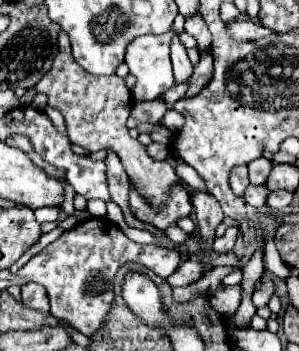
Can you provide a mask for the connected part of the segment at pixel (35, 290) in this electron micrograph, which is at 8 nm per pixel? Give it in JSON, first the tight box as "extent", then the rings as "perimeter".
{"extent":[21,283,50,313],"perimeter":[[[29,283],[29,285],[23,285],[21,287],[21,301],[25,307],[29,309],[35,309],[35,311],[41,311],[41,313],[50,313],[50,303],[47,299],[47,293],[45,289],[41,289],[41,285],[37,283]]]}

